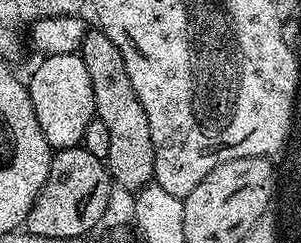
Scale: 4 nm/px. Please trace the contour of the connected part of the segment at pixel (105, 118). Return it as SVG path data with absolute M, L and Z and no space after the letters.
M101 30L87 31L83 38L80 54L84 58L84 66L88 66L88 75L92 77L92 94L94 95L94 114L96 119L108 126L110 135L108 154L104 161L110 169L110 178L129 194L137 194L153 181L156 154L152 146L152 130L148 130L148 114L144 114L144 106L140 106L140 98L136 98L136 90L132 90L132 81L128 79L128 70L124 70L124 58L120 58L120 50Z

